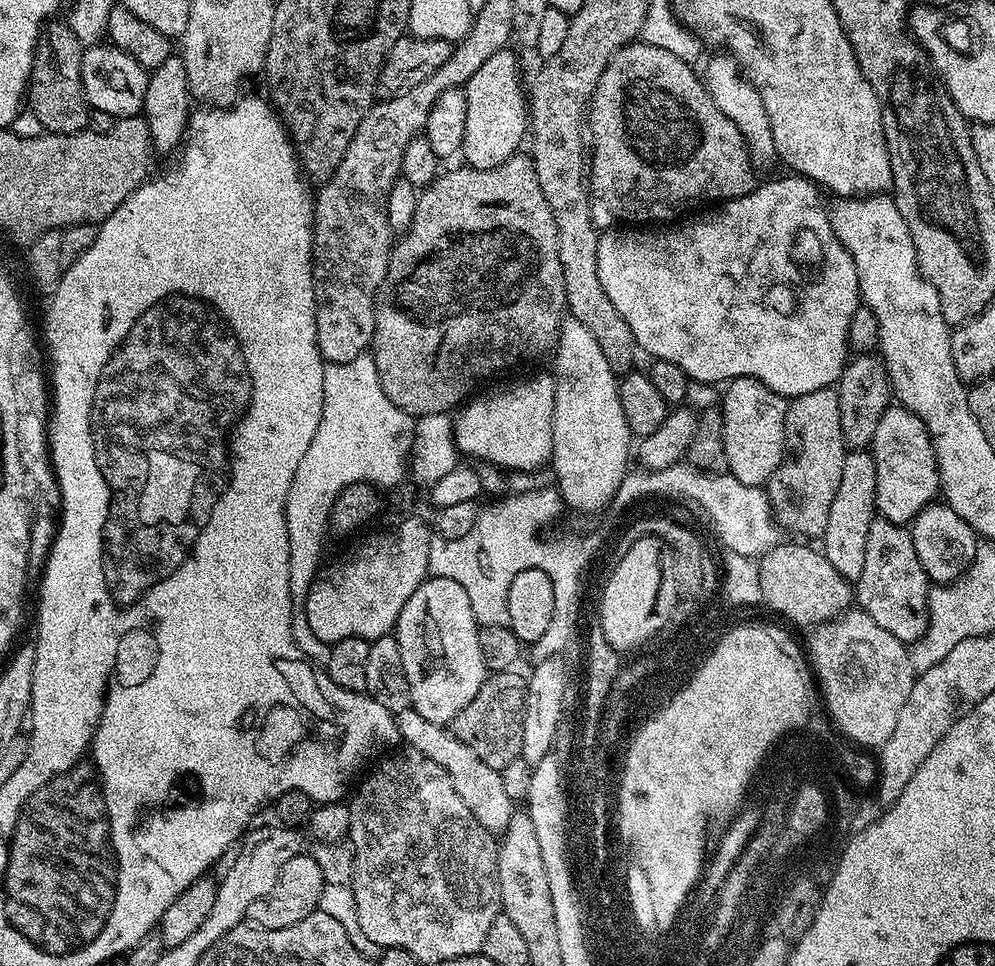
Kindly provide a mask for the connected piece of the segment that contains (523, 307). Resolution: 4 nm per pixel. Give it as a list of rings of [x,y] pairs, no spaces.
[[[531,155],[511,156],[506,158],[506,162],[502,162],[502,166],[494,166],[490,170],[459,167],[453,172],[445,171],[437,176],[433,184],[419,193],[413,224],[408,232],[395,241],[386,278],[376,296],[376,325],[370,355],[378,370],[382,390],[386,390],[386,398],[390,398],[390,402],[394,402],[398,410],[414,418],[439,412],[451,413],[459,409],[477,391],[476,384],[482,383],[487,376],[492,376],[503,368],[512,368],[515,364],[524,364],[527,360],[536,360],[547,352],[549,355],[556,347],[560,326],[566,319],[568,299],[562,278],[562,262],[558,258],[558,226],[546,202],[546,194],[542,194],[542,186],[538,186],[536,163]]]

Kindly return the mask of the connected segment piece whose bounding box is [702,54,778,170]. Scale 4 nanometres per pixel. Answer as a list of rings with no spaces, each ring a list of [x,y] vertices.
[[[716,55],[720,56],[710,57],[704,72],[702,68],[704,87],[707,88],[710,98],[714,98],[714,106],[718,106],[718,110],[722,110],[722,114],[726,114],[726,118],[730,118],[730,122],[734,122],[734,126],[738,126],[744,141],[748,143],[748,152],[757,169],[764,170],[772,163],[775,165],[778,157],[774,146],[774,134],[770,130],[770,117],[766,114],[766,105],[762,102],[762,94],[758,94],[758,90],[740,71],[740,67],[736,65],[731,56]]]

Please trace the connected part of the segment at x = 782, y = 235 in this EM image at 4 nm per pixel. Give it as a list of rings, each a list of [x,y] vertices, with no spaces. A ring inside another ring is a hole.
[[[784,175],[788,176],[780,176],[769,184],[761,183],[750,194],[705,207],[667,226],[617,226],[601,233],[598,244],[598,278],[606,290],[606,298],[614,302],[614,310],[626,318],[626,326],[630,326],[636,347],[641,353],[649,352],[652,358],[680,366],[689,381],[695,383],[697,380],[700,384],[716,384],[719,380],[727,382],[737,380],[740,376],[749,376],[762,381],[770,386],[770,390],[785,398],[810,394],[813,390],[830,388],[837,383],[850,360],[850,320],[854,318],[854,310],[862,307],[858,270],[854,266],[854,258],[850,258],[834,234],[830,208],[824,205],[820,197],[821,189],[802,176]]]

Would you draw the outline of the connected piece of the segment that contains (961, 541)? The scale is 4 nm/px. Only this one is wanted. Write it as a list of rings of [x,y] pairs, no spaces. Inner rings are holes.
[[[933,502],[925,506],[910,525],[915,553],[918,554],[918,562],[928,575],[933,585],[943,586],[952,584],[960,579],[968,567],[976,559],[978,537],[976,531],[966,523],[948,504]]]

